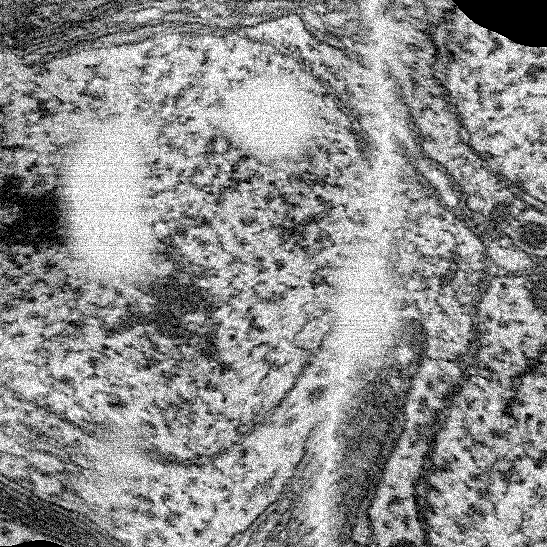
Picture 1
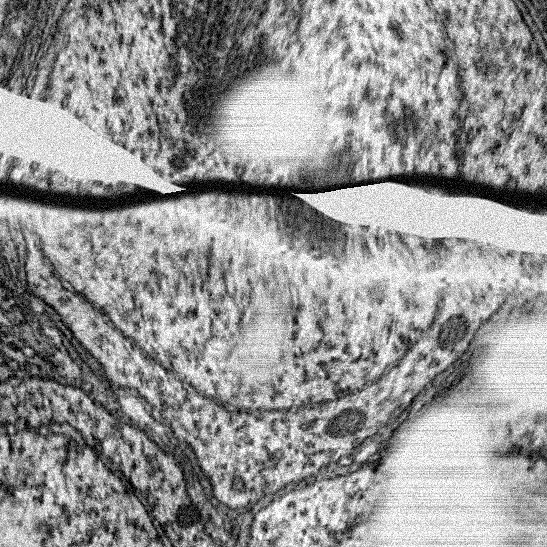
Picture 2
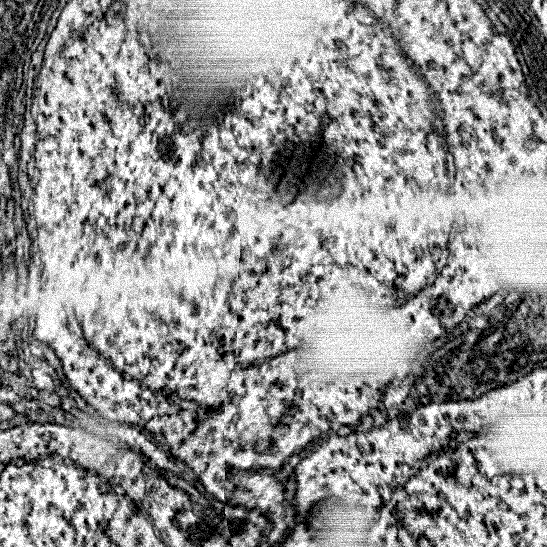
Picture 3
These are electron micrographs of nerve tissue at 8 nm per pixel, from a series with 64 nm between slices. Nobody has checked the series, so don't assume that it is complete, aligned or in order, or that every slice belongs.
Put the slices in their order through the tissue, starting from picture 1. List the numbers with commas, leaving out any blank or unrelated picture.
1, 3, 2

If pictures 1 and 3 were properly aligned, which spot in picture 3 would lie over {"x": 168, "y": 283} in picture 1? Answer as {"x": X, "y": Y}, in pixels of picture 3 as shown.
{"x": 282, "y": 169}

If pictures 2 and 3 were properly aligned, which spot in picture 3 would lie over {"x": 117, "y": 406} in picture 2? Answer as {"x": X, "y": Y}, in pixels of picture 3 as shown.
{"x": 118, "y": 437}

